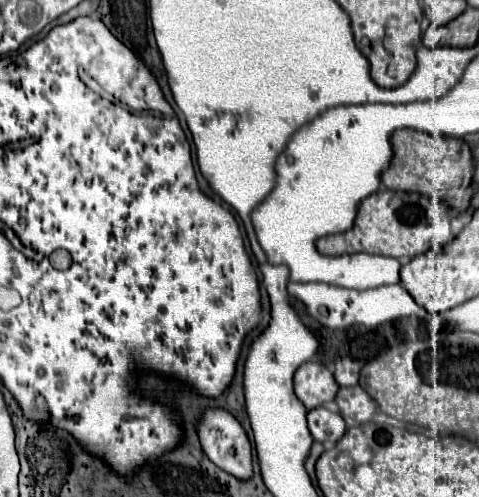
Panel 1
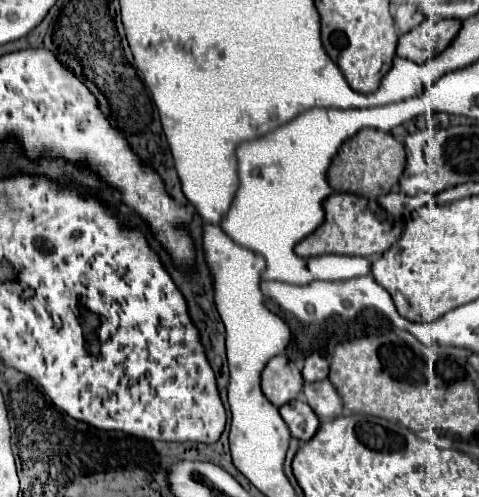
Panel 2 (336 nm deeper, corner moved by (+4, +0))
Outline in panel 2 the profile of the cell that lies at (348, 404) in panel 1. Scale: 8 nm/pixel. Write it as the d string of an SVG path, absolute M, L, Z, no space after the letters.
M330 380L306 384L302 392L304 392L308 404L312 406L312 410L318 414L318 418L322 422L342 416L344 404L342 404L342 398L340 398L338 390L332 386Z

